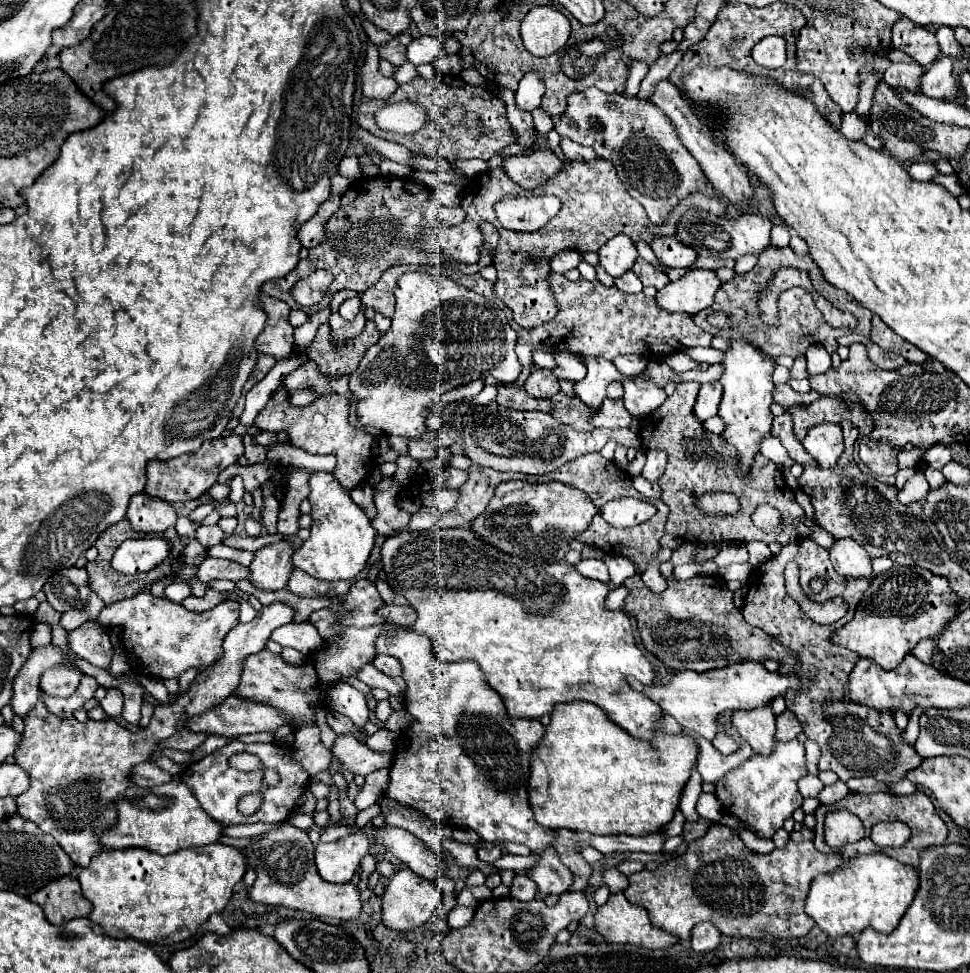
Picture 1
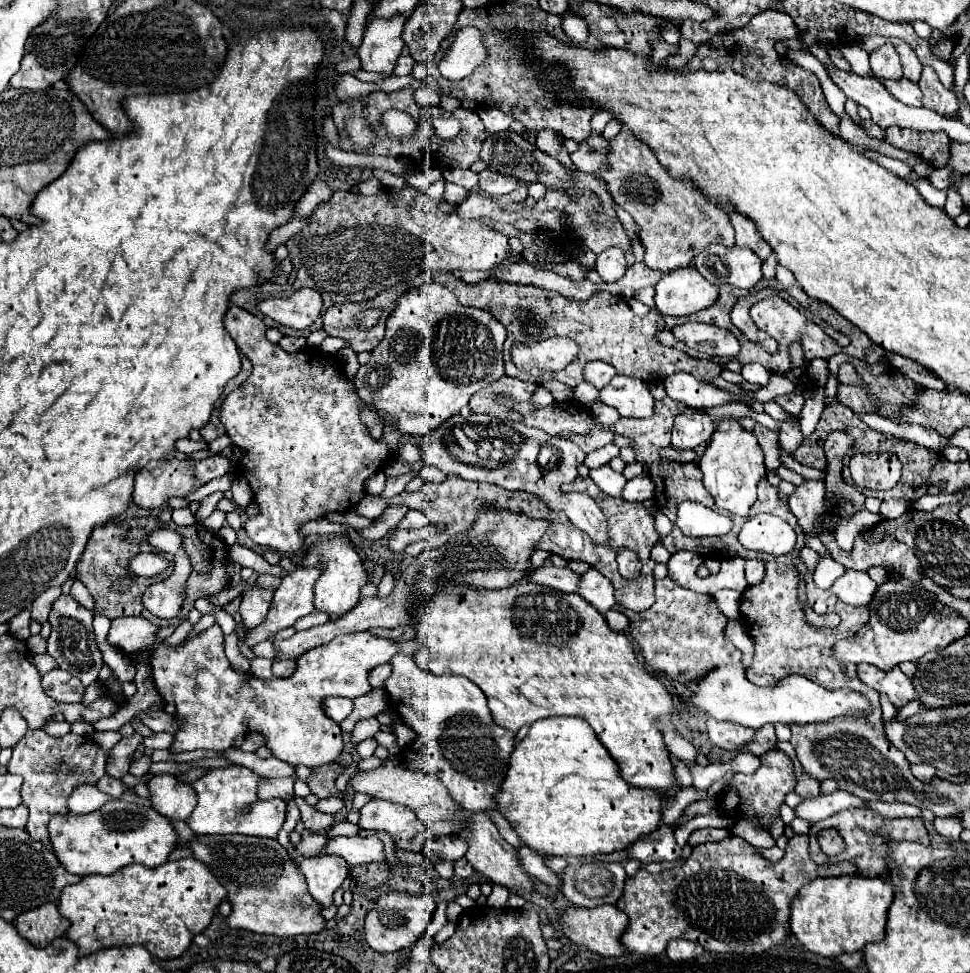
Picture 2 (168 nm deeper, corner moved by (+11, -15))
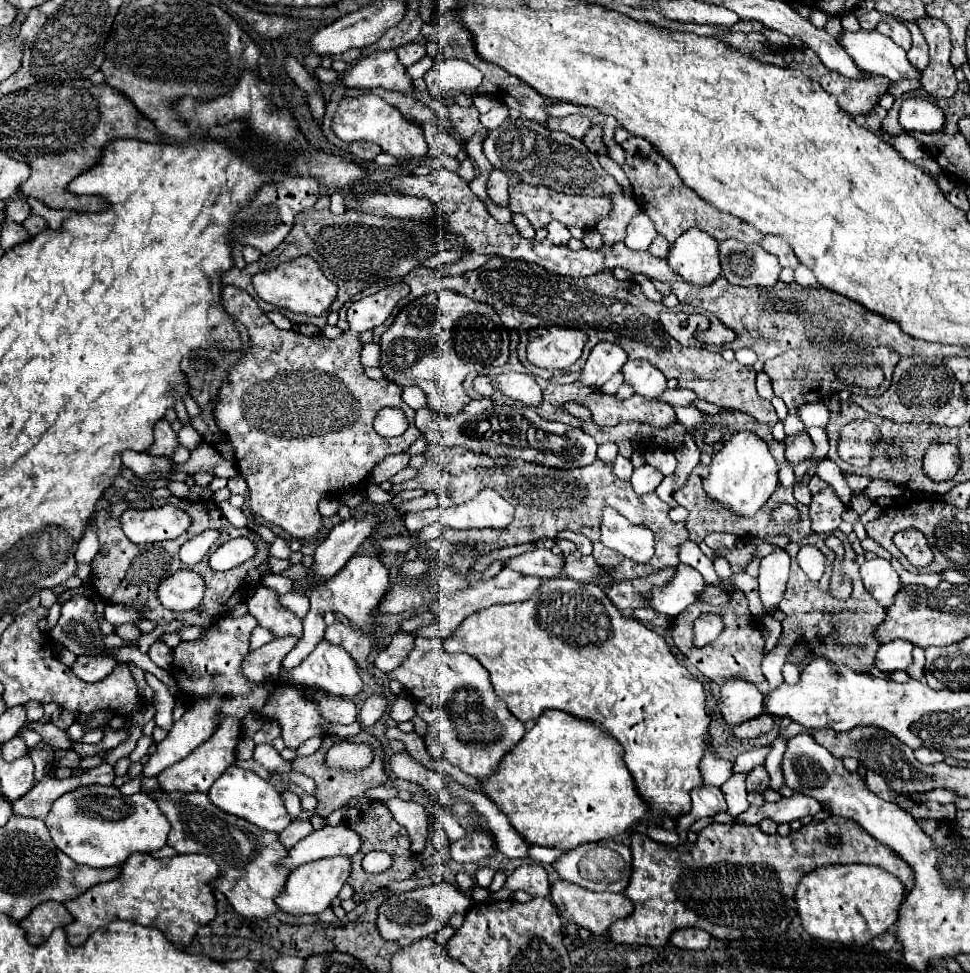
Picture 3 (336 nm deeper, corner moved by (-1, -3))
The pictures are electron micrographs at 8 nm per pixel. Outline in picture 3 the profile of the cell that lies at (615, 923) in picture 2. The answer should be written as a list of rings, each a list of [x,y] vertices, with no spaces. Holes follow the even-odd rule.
[[[557,881],[551,887],[551,899],[563,919],[567,919],[569,923],[575,923],[579,927],[585,927],[595,935],[607,935],[609,927],[615,921],[625,919],[633,913],[633,903],[623,893],[595,893],[595,891],[583,889],[579,885],[571,885],[567,881]]]

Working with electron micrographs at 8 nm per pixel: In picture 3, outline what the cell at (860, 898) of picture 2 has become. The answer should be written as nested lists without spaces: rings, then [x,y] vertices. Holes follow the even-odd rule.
[[[827,865],[807,873],[795,891],[797,913],[803,929],[815,937],[837,943],[869,943],[875,935],[885,933],[897,919],[905,887],[891,873],[871,865]]]

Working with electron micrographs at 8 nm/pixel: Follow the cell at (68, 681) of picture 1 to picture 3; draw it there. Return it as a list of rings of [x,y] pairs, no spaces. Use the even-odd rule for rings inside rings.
[[[81,655],[71,665],[71,671],[75,677],[79,677],[85,683],[99,683],[101,679],[105,679],[113,671],[115,665],[117,665],[117,661],[111,657],[85,657],[85,655]]]

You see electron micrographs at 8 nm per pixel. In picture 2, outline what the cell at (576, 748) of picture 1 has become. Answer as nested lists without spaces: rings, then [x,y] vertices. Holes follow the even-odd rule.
[[[547,717],[535,721],[509,759],[505,783],[495,795],[497,811],[511,823],[519,841],[539,855],[597,855],[629,847],[641,835],[657,829],[661,821],[661,797],[649,789],[627,785],[609,751],[599,743],[589,723],[579,717]]]

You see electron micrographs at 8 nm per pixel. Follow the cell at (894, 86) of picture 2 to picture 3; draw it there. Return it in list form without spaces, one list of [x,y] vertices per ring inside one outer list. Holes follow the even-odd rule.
[[[843,31],[839,43],[867,73],[887,77],[889,81],[921,81],[921,71],[917,67],[911,67],[907,53],[879,31]]]

